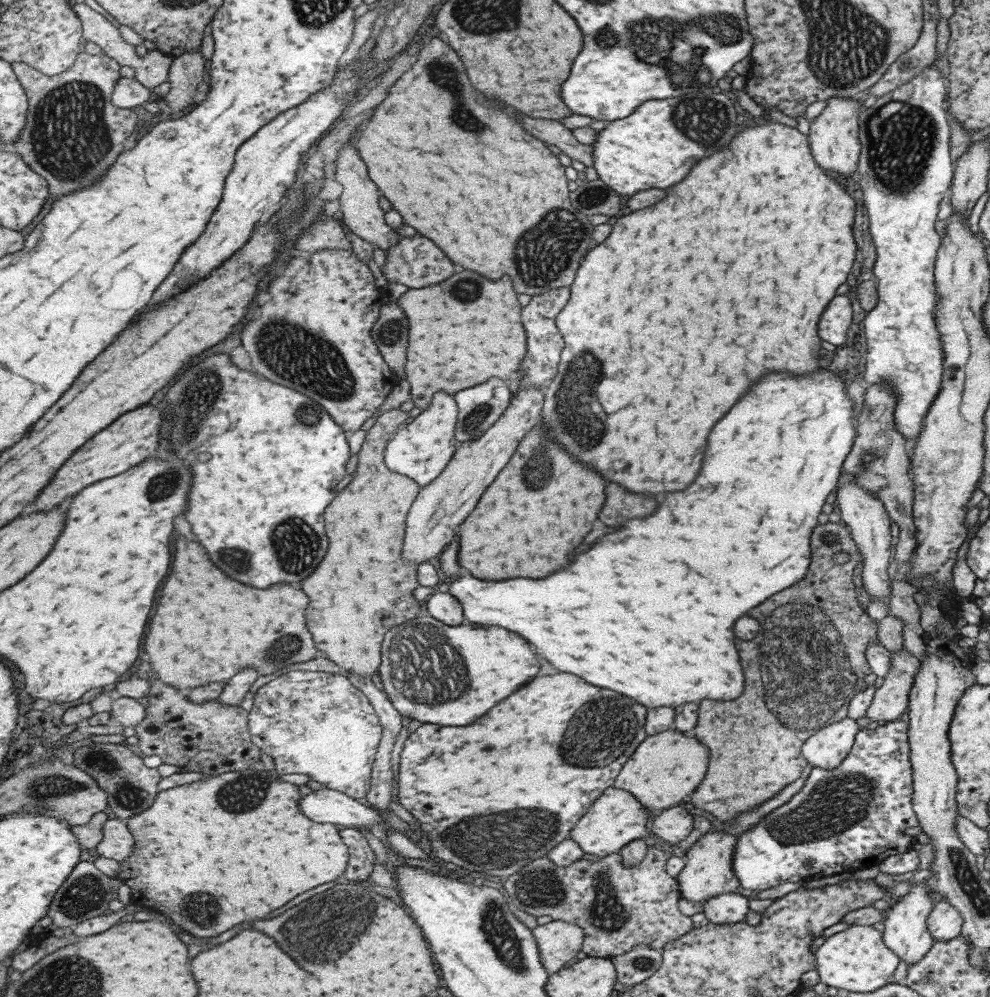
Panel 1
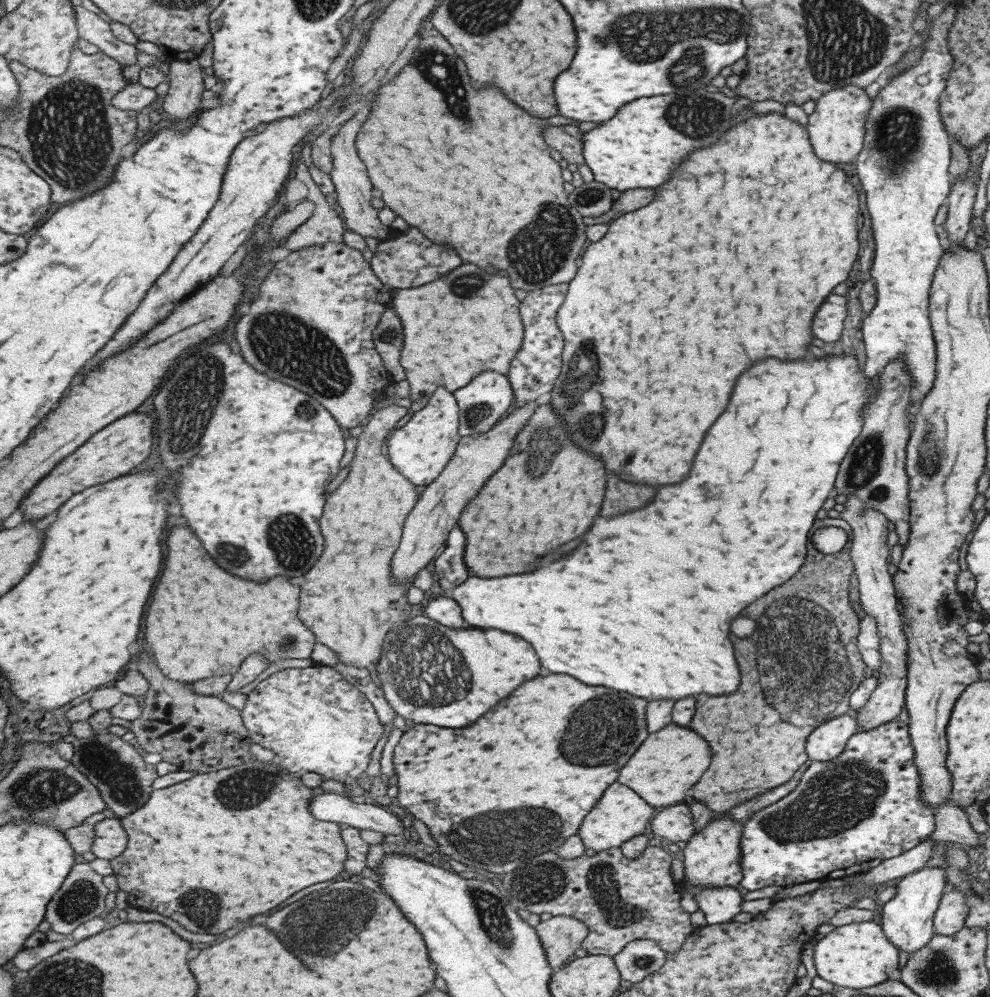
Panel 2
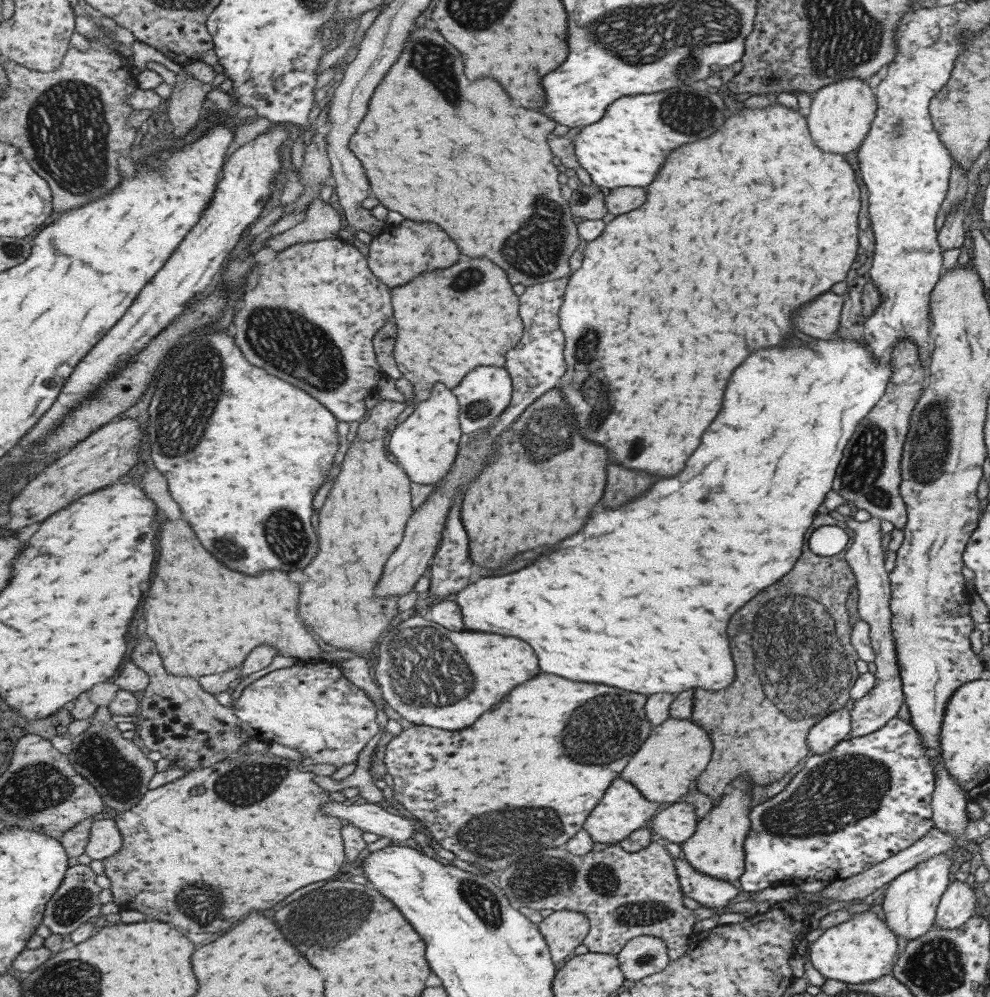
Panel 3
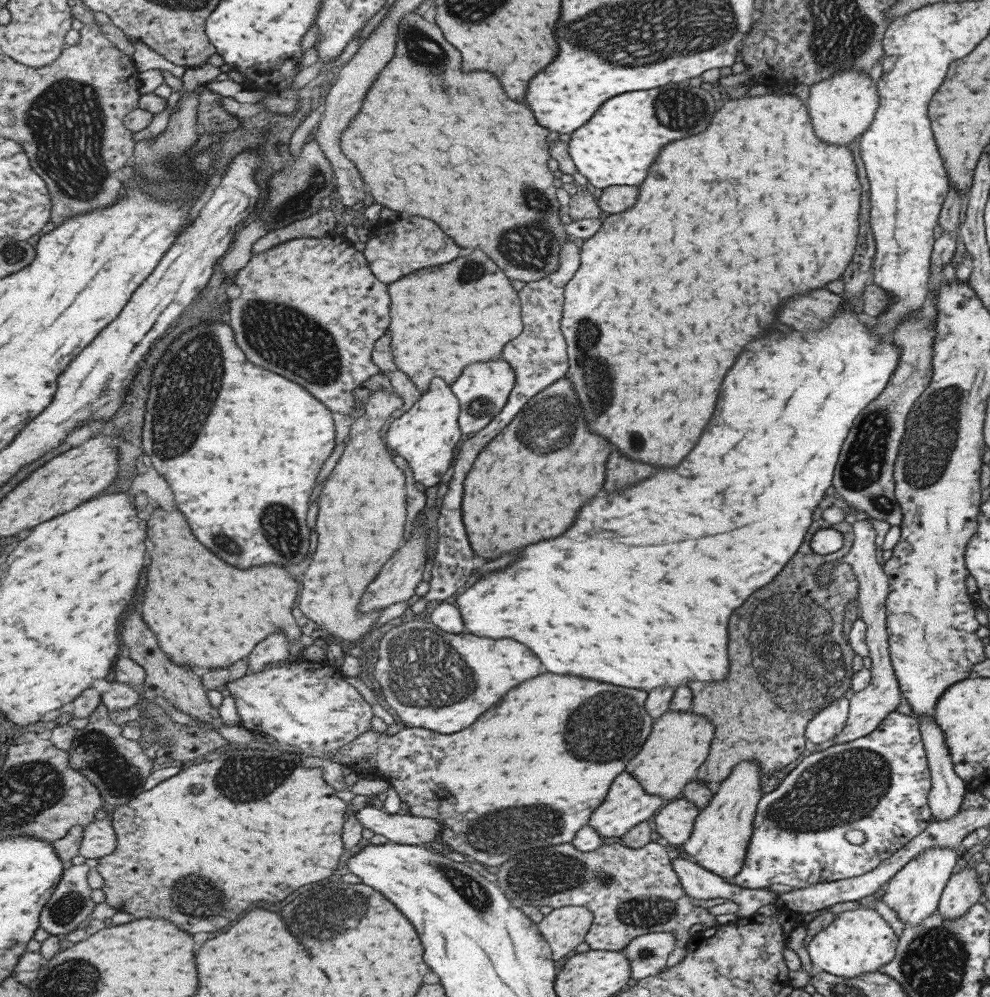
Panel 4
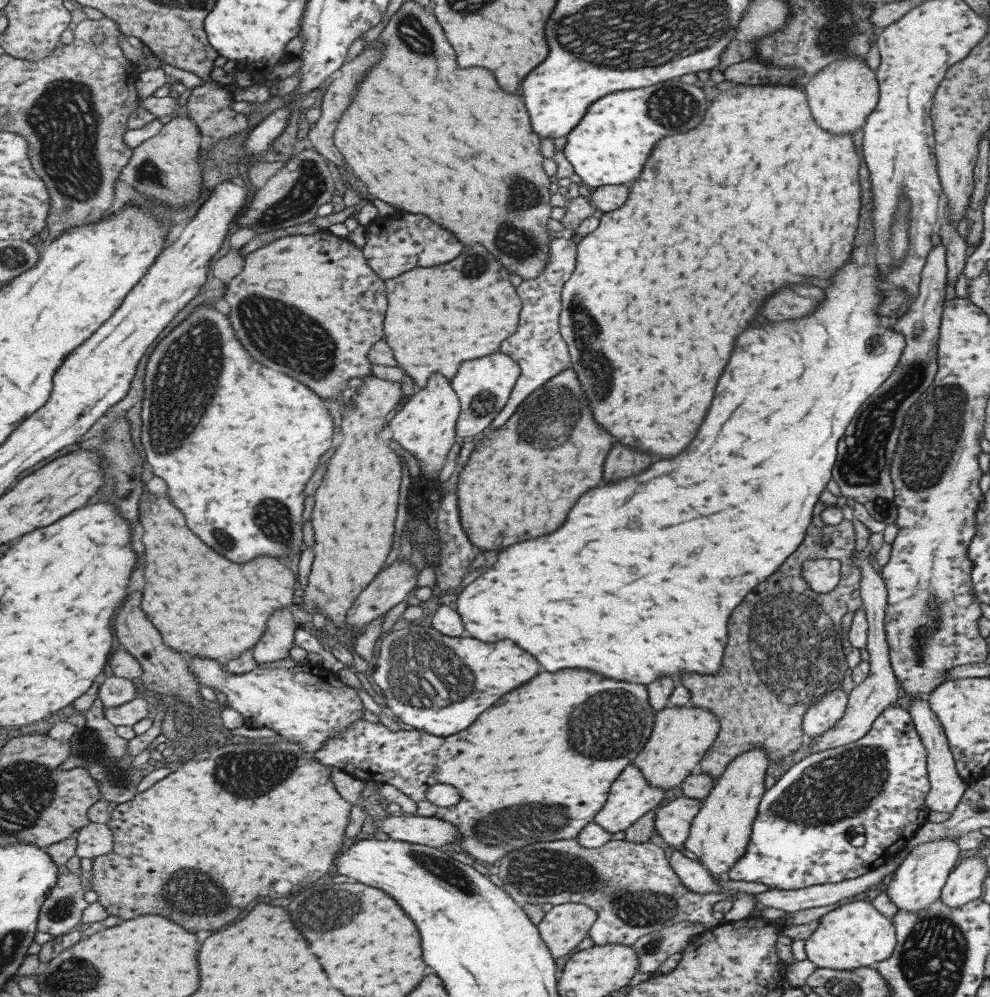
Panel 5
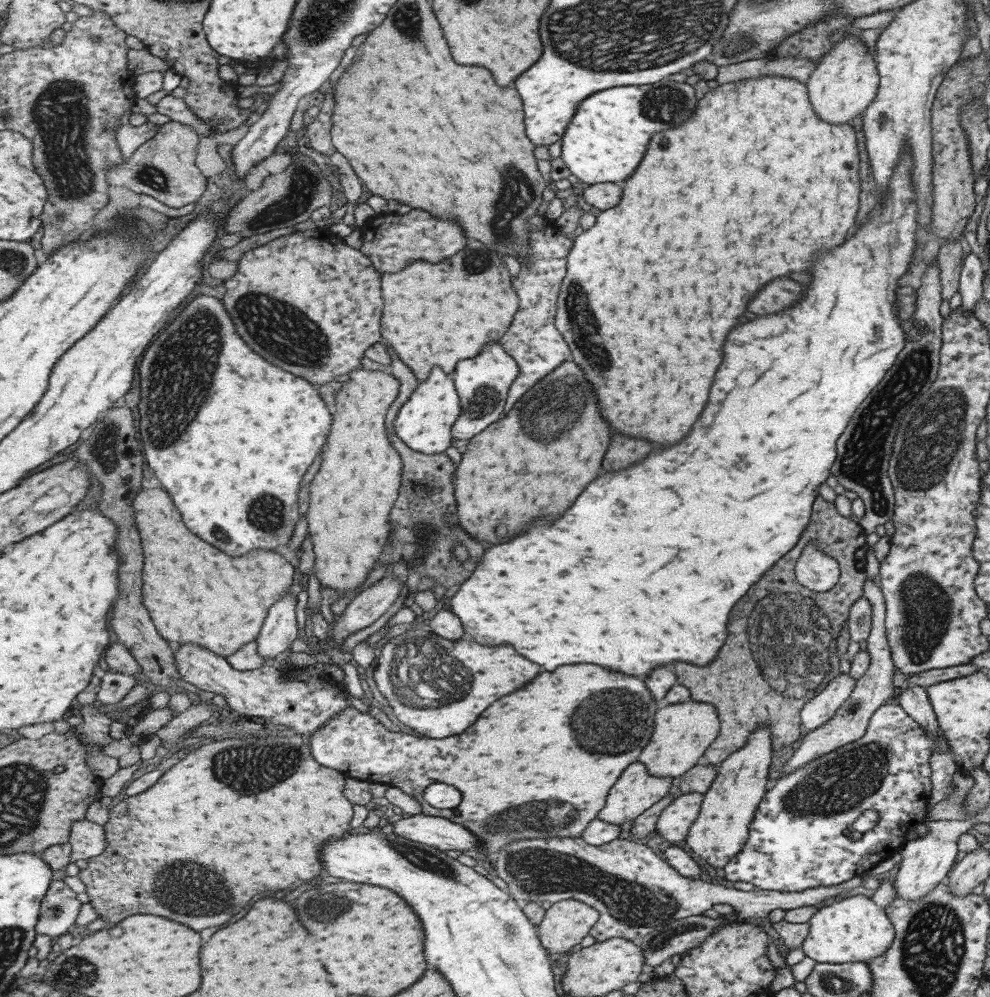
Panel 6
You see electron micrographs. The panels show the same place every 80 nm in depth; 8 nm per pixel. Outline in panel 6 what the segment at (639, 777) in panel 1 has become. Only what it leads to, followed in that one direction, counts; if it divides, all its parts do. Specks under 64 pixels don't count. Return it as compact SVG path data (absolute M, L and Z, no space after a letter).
M680 702L668 704L667 706L658 708L654 714L653 730L648 743L643 748L643 752L639 754L639 762L645 764L645 768L650 775L656 777L671 777L677 780L684 772L687 772L692 766L695 766L703 760L705 749L713 742L713 739L719 732L719 719L713 706L703 704L703 702Z

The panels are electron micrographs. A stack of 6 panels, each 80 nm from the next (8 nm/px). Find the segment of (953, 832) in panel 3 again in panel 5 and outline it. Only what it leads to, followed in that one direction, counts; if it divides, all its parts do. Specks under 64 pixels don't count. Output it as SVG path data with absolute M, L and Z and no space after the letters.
M910 699L907 710L926 752L926 771L930 787L925 797L925 804L929 811L950 813L959 802L967 784L957 774L951 751L947 746L945 733L937 717L930 709L928 701Z

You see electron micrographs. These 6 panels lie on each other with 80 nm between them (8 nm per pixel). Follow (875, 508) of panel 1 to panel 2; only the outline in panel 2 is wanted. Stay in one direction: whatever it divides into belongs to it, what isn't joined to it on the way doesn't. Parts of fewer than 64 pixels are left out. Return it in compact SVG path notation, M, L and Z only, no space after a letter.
M848 494L839 500L845 506L840 517L850 526L851 548L849 557L853 563L853 573L857 577L859 604L863 614L870 616L876 624L878 635L878 651L880 654L879 672L875 688L871 691L869 698L856 710L854 721L857 723L858 731L867 732L876 726L893 721L904 705L904 690L906 687L906 638L902 631L902 620L895 610L896 598L892 576L887 572L887 564L890 558L890 549L886 546L887 522L888 520L876 510L866 508L864 504L852 494Z

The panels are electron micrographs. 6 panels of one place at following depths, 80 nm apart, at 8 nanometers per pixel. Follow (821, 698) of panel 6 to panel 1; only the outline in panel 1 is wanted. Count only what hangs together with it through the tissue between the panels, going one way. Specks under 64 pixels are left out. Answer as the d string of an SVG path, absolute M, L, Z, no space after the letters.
M845 716L809 736L801 745L801 756L812 767L831 770L849 752L857 731L855 719Z

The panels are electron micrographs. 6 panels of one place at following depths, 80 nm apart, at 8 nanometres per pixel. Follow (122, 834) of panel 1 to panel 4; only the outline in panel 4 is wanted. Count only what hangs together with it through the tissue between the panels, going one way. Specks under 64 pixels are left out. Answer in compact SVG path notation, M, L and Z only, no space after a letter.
M96 820L85 827L80 855L85 859L108 857L115 852L117 845L117 833L112 821Z

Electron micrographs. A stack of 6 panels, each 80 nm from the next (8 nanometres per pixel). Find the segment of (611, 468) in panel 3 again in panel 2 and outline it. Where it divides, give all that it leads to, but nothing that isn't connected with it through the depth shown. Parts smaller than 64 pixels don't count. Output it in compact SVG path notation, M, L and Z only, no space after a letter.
M607 478L607 488L605 488L605 498L601 504L599 514L601 516L613 516L613 514L623 514L627 510L641 508L653 498L655 488L645 486L645 484L629 484L629 482L615 482L615 478Z

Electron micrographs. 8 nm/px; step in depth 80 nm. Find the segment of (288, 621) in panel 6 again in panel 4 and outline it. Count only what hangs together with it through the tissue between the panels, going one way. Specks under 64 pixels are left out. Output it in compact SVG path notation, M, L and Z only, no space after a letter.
M283 632L268 636L249 656L250 672L258 674L263 672L273 662L281 662L289 658L290 640L289 637Z

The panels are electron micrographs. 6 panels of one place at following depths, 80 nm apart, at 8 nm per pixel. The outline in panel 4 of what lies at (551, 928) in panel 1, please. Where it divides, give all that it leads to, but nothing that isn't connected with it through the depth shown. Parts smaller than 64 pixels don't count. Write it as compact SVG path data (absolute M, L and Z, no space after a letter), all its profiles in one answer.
M560 906L542 917L537 923L541 936L549 945L551 960L567 956L571 950L584 941L593 915L582 906Z

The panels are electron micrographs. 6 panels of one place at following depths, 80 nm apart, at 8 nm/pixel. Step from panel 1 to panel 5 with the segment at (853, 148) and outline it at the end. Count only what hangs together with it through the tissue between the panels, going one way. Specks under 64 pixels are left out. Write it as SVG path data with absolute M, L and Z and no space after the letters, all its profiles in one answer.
M845 55L831 62L804 83L804 94L811 116L819 128L833 134L851 134L865 124L878 99L878 82L873 70L859 57Z

